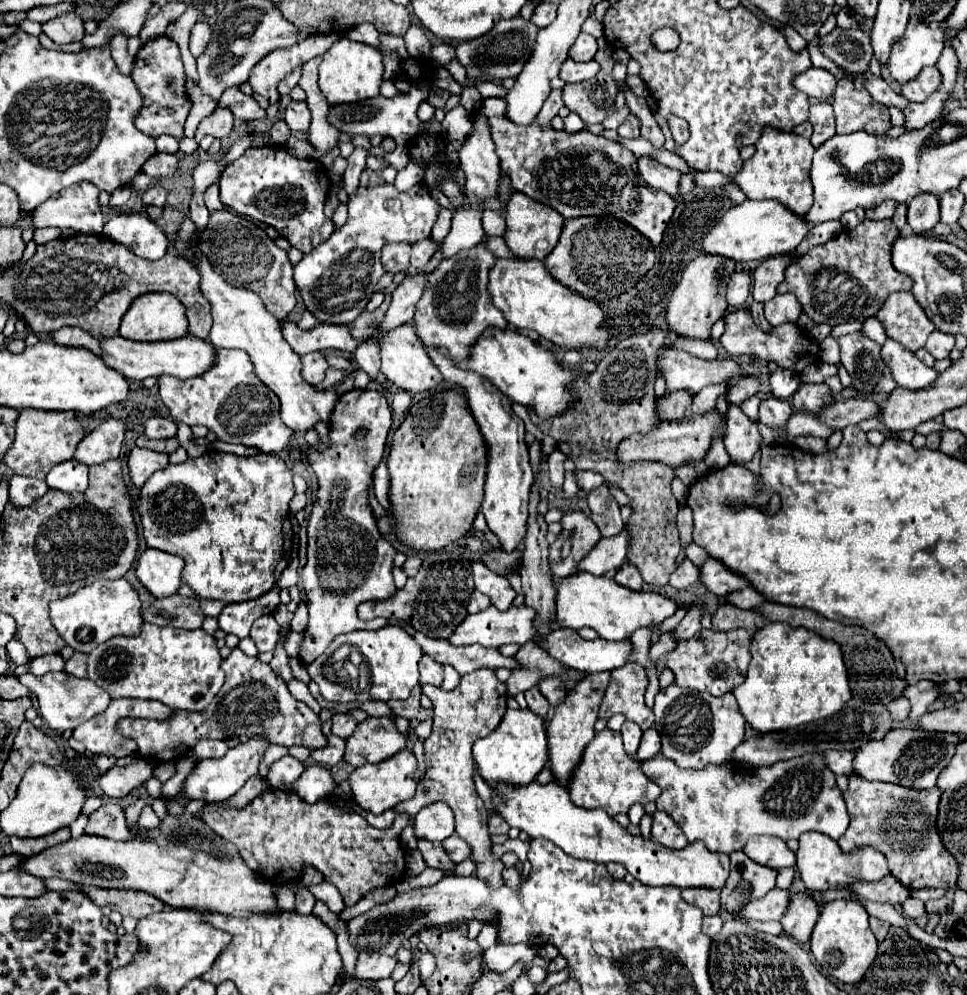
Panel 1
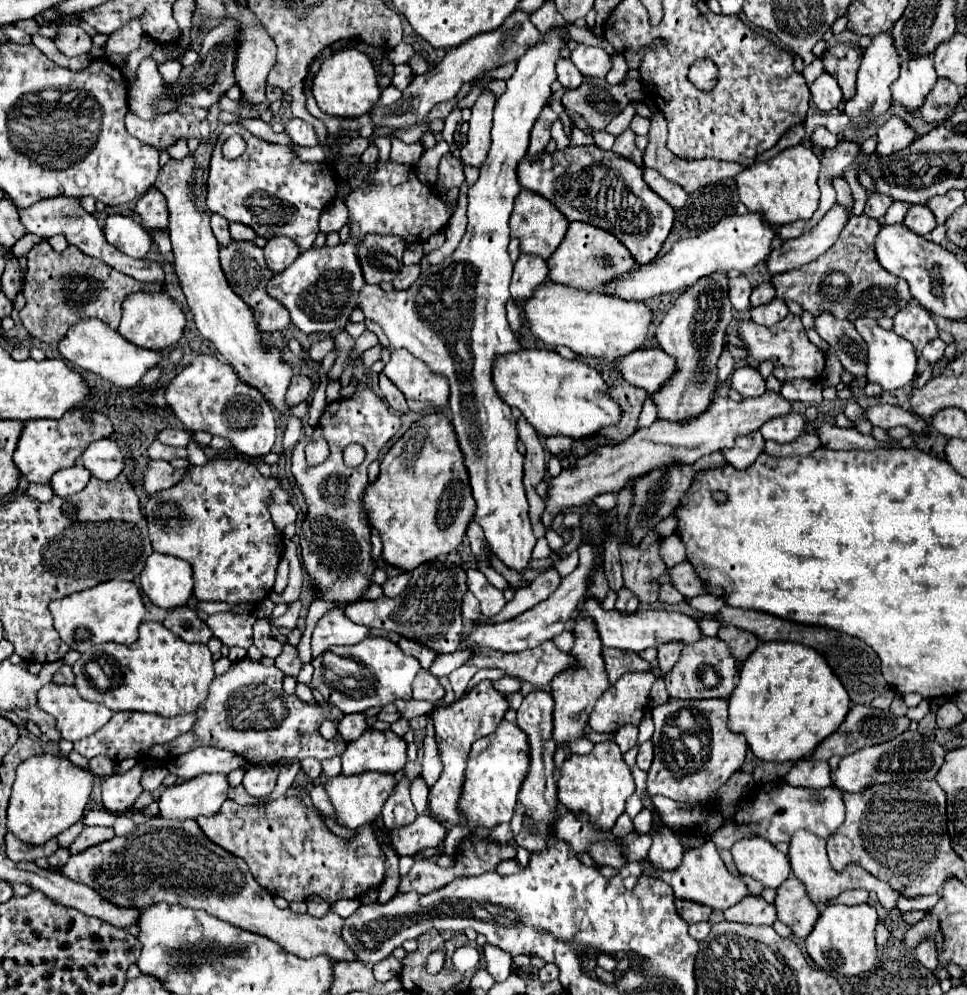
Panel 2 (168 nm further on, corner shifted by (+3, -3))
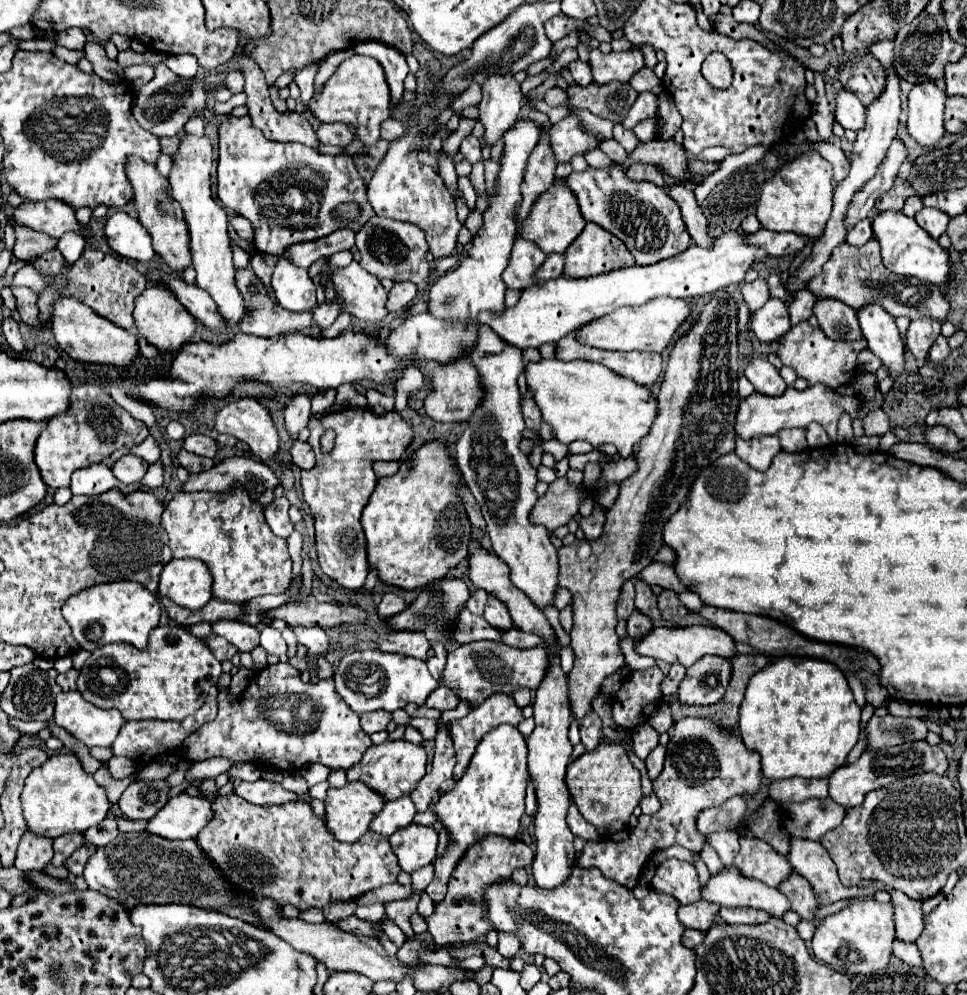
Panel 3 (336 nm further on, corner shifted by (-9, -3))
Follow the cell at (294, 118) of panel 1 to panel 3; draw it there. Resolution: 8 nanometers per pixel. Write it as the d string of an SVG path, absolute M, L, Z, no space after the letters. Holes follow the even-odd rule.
M320 124L318 128L318 140L322 144L332 144L332 146L340 146L340 148L346 148L356 136L354 136L354 130L346 124Z

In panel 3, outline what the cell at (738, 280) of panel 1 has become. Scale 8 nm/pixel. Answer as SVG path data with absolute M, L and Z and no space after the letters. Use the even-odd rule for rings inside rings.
M758 278L750 284L742 284L742 296L750 308L750 312L762 308L766 304L766 300L770 298L770 292L768 292L768 284L764 278Z

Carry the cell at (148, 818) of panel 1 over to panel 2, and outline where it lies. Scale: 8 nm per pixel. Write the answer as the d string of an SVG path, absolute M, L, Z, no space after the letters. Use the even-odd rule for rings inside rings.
M118 816L116 824L114 824L114 832L118 836L128 836L134 828L136 828L136 824L134 824L134 820L130 816Z

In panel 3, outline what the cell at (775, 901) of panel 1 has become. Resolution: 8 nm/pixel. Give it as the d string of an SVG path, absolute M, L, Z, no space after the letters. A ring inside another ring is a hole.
M720 908L718 914L726 924L754 926L754 924L764 924L766 920L770 920L770 916L766 916L766 912L758 912L754 908Z

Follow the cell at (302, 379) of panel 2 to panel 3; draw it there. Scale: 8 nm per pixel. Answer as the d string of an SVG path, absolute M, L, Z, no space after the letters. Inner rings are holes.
M300 394L300 396L290 398L288 406L284 408L284 424L286 424L288 434L290 434L292 438L296 438L298 432L306 428L310 416L312 416L310 398L308 398L306 394Z

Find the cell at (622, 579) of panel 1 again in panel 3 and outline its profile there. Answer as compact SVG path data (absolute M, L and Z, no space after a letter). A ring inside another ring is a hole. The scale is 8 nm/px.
M634 612L634 616L630 616L630 622L628 622L628 636L634 640L634 642L640 642L646 634L652 632L652 622L648 616L642 616L642 612Z

